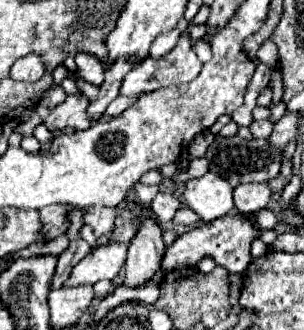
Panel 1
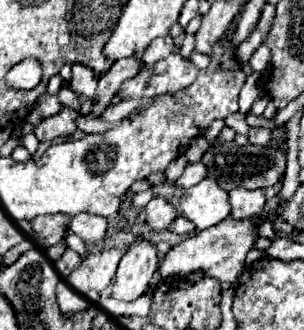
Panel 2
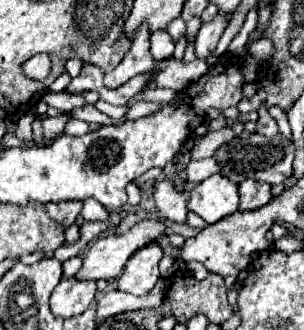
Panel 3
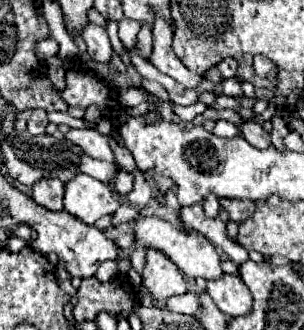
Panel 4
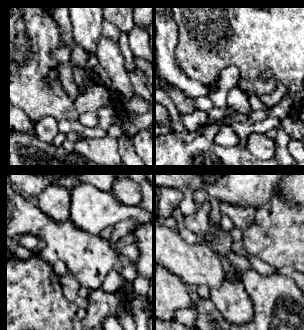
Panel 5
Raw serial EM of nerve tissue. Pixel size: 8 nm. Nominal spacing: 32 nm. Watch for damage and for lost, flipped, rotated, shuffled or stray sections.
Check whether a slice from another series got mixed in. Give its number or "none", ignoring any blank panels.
none

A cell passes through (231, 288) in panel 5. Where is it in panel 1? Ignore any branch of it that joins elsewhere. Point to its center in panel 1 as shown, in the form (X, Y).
(67, 304)

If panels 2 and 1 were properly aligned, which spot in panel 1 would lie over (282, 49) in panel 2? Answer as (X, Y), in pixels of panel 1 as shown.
(287, 43)

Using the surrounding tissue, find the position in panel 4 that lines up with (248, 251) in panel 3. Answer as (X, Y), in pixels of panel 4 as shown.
(55, 251)

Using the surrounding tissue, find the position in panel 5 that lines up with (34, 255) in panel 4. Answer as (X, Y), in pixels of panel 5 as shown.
(41, 264)

